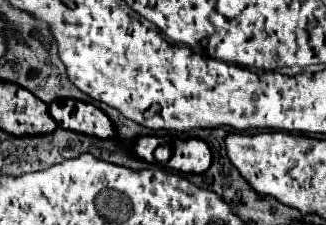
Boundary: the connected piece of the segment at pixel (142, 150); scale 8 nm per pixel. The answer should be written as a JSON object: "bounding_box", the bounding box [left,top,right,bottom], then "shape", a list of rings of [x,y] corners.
{"bounding_box":[134,135,162,163],"shape":[[[156,135],[140,137],[140,139],[138,139],[138,145],[134,147],[134,153],[136,153],[140,159],[148,161],[148,163],[156,163],[156,159],[154,159],[154,151],[156,151],[156,147],[158,147],[160,143],[162,143],[162,139],[156,137]]]}

